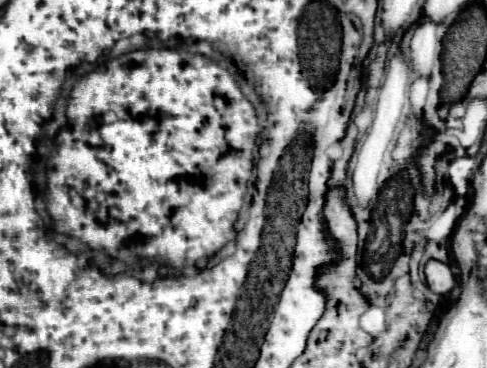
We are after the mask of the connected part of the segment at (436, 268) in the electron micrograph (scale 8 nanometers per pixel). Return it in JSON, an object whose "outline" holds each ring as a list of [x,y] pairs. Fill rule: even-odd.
{"outline":[[[429,260],[427,262],[425,276],[427,276],[427,286],[435,294],[447,294],[447,292],[451,292],[453,284],[455,284],[455,278],[453,278],[449,266],[439,262],[439,260]]]}

